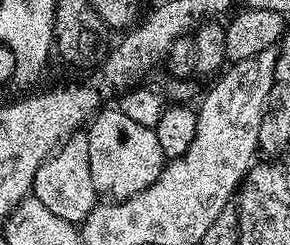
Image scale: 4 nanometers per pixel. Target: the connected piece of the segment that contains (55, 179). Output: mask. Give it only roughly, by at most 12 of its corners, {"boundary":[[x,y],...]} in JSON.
{"boundary":[[88,134],[41,163],[32,193],[60,221],[98,203]]}

